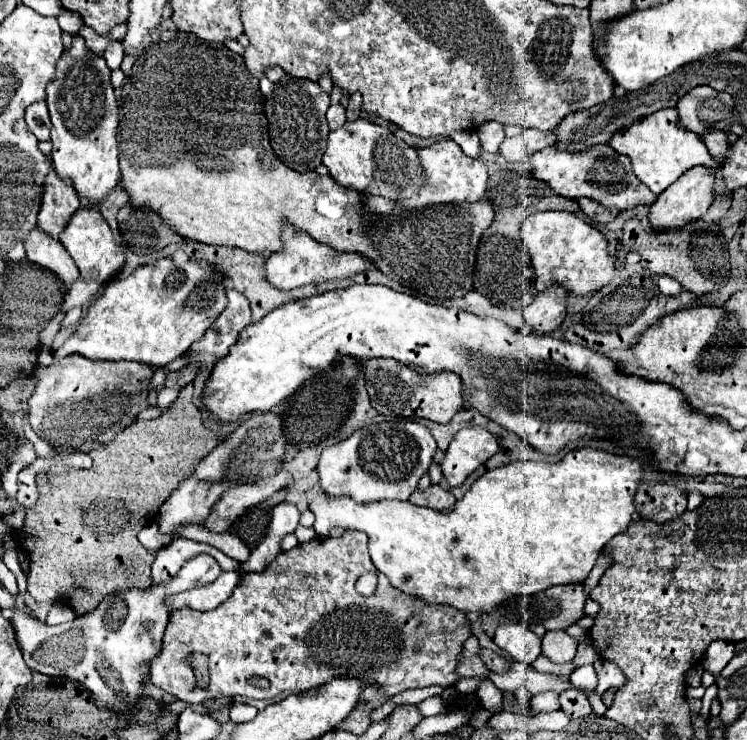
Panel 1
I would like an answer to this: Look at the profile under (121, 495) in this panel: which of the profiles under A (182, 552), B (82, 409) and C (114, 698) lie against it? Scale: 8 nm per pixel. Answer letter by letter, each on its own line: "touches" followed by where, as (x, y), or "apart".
A: touches (150, 570)
B: touches (114, 438)
C: touches (112, 594)

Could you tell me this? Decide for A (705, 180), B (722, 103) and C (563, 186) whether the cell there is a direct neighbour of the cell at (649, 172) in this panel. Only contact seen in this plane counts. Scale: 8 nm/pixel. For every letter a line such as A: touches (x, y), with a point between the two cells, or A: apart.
A: touches (688, 169)
B: touches (684, 128)
C: touches (632, 168)

